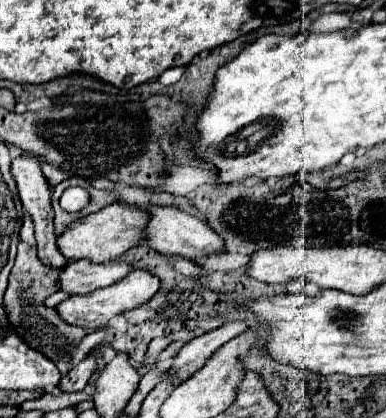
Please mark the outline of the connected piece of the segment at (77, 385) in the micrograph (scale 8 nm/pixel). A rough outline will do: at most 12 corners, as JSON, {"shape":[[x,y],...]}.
{"shape":[[87,354],[59,388],[65,392],[83,390],[89,384],[97,358]]}

